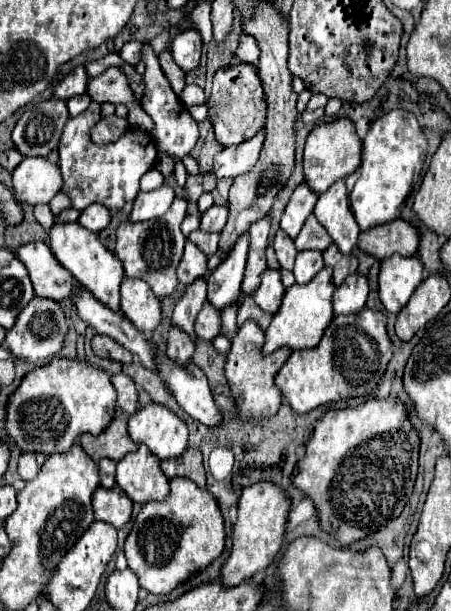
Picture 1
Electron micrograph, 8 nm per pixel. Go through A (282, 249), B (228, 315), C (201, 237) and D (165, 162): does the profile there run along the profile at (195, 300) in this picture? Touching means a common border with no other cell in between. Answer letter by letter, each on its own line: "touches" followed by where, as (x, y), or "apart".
A: apart
B: apart
C: apart
D: apart

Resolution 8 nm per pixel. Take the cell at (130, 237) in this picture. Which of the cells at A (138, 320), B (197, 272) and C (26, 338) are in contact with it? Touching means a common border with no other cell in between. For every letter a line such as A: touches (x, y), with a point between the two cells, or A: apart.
A: touches (146, 283)
B: touches (179, 262)
C: apart

